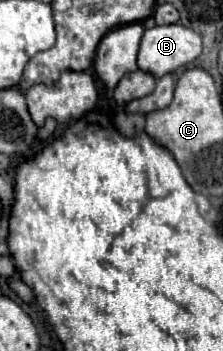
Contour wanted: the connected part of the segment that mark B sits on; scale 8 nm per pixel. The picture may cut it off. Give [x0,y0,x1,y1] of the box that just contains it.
[138,24,202,78]

